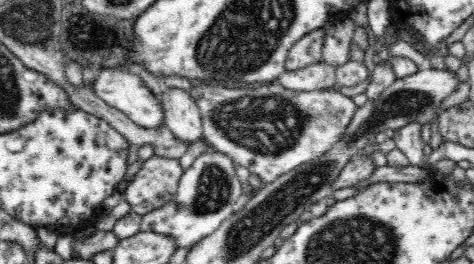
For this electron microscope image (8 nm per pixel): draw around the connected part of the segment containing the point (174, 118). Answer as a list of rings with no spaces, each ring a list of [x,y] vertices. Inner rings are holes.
[[[165,87],[160,101],[166,114],[165,126],[172,131],[174,137],[184,142],[202,138],[202,113],[191,93],[180,88]]]

